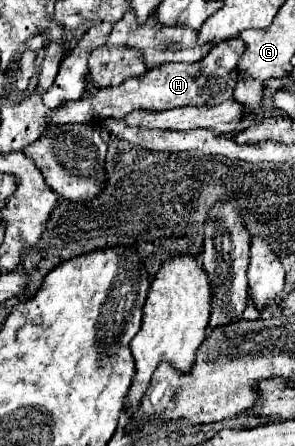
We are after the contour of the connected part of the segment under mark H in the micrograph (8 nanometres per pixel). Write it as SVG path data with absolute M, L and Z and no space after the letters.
M231 38L225 40L223 44L217 44L201 62L197 64L161 64L153 70L147 70L141 78L129 78L119 86L111 88L99 88L91 96L85 96L83 100L67 102L65 106L51 110L47 114L49 124L97 124L103 118L123 118L127 112L133 110L171 110L179 106L213 106L221 104L223 100L233 98L235 90L235 76L233 72L237 70L237 60L245 52L243 40L241 38Z

